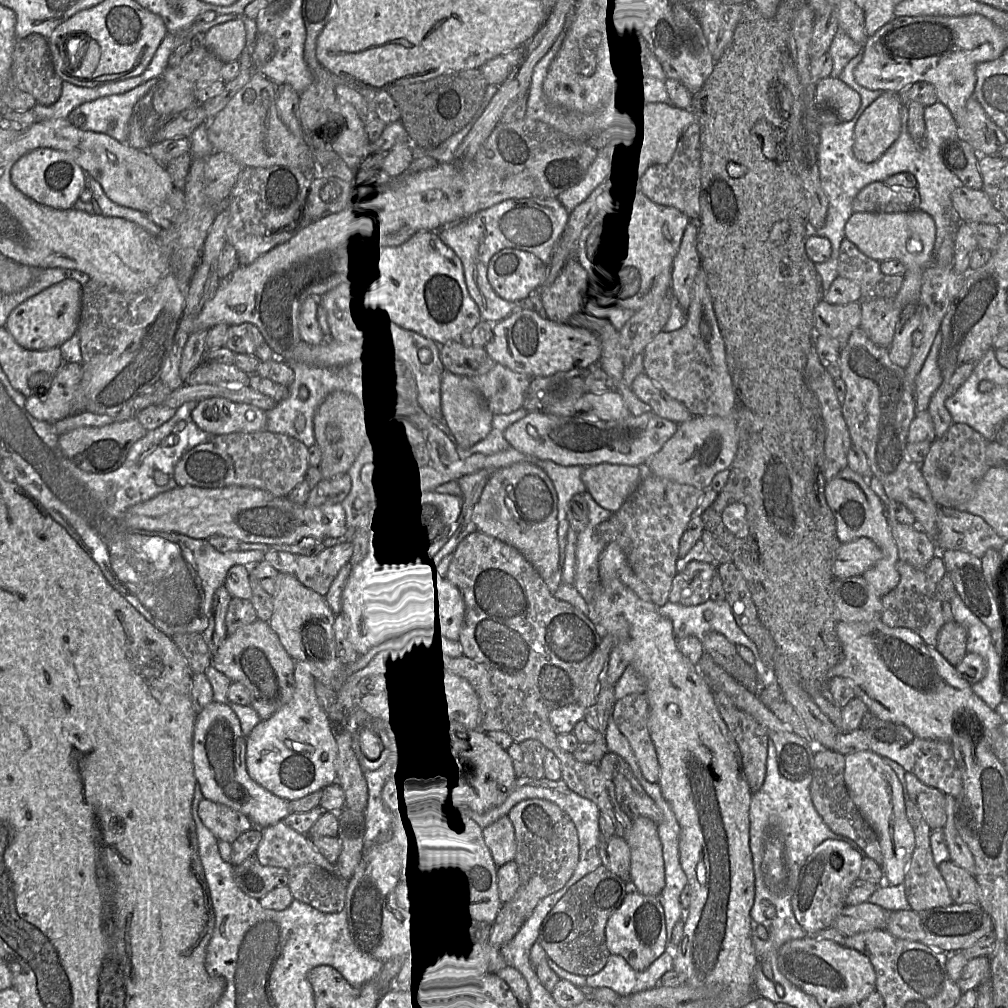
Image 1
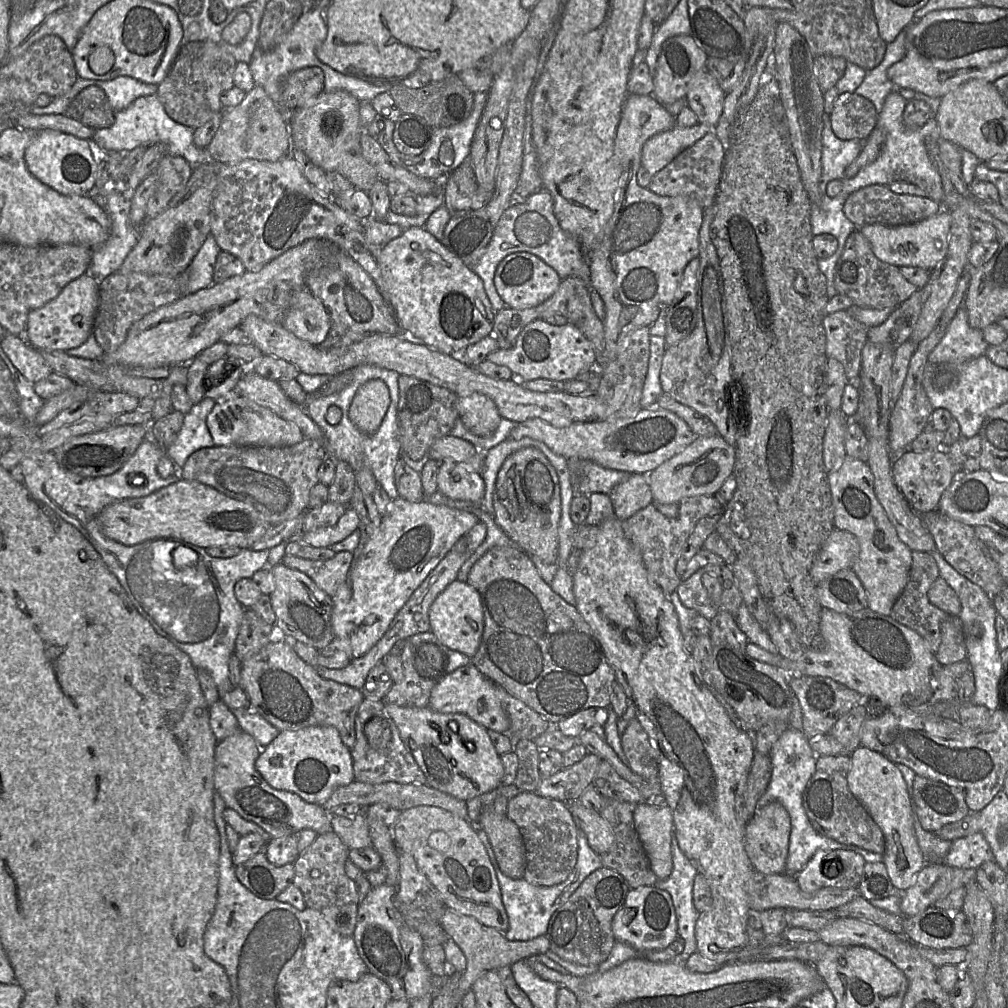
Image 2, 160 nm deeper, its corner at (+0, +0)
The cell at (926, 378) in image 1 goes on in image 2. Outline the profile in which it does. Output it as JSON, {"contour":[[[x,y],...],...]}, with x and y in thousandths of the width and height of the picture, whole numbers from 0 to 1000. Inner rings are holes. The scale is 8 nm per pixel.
{"contour":[[[953,305],[933,339],[924,348],[921,359],[955,359],[977,352],[981,342],[974,328],[961,322],[959,309]]]}

